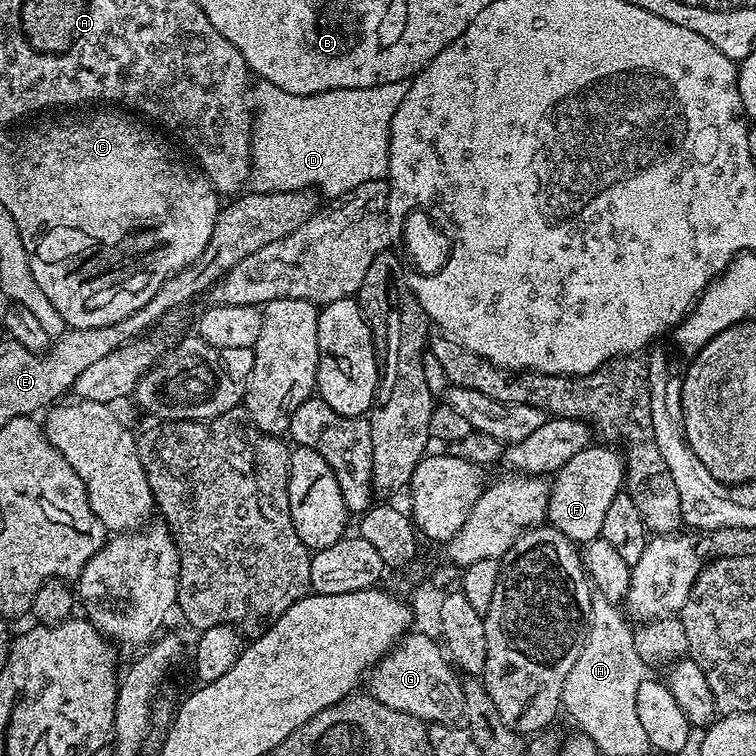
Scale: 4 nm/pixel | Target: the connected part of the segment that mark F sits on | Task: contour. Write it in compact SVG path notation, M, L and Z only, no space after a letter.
M589 446L574 454L564 466L554 473L550 487L552 493L548 499L547 523L557 528L566 538L570 538L577 546L587 546L592 540L601 539L602 522L605 521L606 510L616 495L624 488L624 457L612 446Z

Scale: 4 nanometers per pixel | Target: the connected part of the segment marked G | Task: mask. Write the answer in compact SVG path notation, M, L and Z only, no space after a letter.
M409 631L371 669L366 680L366 684L372 687L369 688L370 694L382 702L382 706L390 706L390 710L402 710L402 714L410 714L428 724L459 725L465 719L461 677L450 663L445 649L437 641L436 645L430 637L416 631Z

